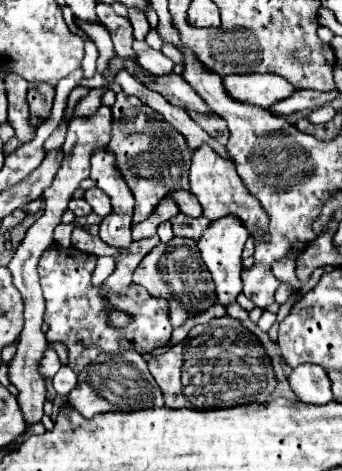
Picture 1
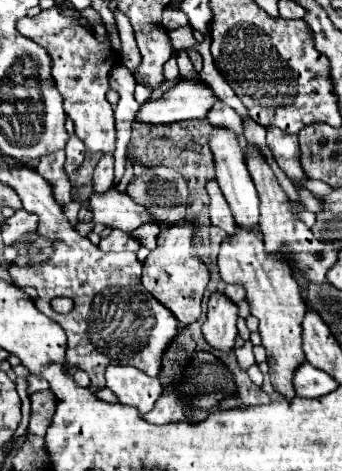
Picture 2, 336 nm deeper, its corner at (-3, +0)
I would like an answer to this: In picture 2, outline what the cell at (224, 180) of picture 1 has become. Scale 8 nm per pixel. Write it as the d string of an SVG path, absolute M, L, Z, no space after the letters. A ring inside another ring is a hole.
M236 228L238 232L230 236L222 246L218 254L218 268L220 276L226 284L238 284L246 290L246 302L250 306L250 314L258 318L258 332L262 338L262 346L268 354L268 366L270 366L270 380L278 394L282 394L288 402L296 396L292 378L298 366L306 362L302 352L302 318L306 304L300 296L300 288L296 278L292 276L292 270L288 264L272 254L266 254L262 234L258 230L248 232L242 228Z

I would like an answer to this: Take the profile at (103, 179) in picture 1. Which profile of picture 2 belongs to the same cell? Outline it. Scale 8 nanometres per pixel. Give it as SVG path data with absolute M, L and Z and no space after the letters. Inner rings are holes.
M52 6L48 10L42 10L38 16L34 18L22 18L16 22L16 28L22 36L34 40L36 44L40 44L48 56L52 58L52 80L58 88L58 92L62 94L64 98L64 110L68 114L68 118L74 120L74 126L76 126L76 136L84 142L84 146L88 150L98 150L102 154L108 154L108 152L114 152L114 140L116 140L116 134L114 134L114 110L110 106L110 102L106 100L106 92L110 90L110 84L108 84L108 74L110 70L114 68L116 64L116 54L112 52L112 46L110 46L110 40L106 42L98 42L96 38L96 32L94 32L94 26L86 20L86 18L72 18L72 16L64 16L60 12L58 6Z

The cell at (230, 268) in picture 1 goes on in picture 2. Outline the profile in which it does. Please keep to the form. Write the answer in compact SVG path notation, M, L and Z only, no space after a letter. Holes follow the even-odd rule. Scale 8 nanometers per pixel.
M214 294L208 302L208 318L202 326L204 340L218 352L228 354L236 340L236 320L238 308L226 296Z

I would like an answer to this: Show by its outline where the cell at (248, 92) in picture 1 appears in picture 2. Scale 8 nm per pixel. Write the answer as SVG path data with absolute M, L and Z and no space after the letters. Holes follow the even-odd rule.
M200 80L178 82L164 92L162 98L144 102L134 120L140 124L172 124L180 120L204 118L214 102L218 102L218 98Z

